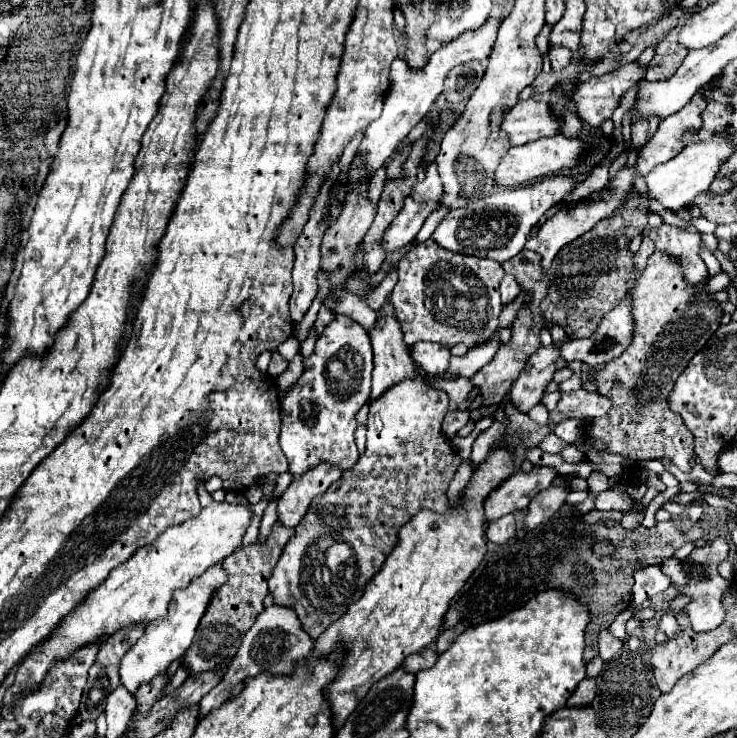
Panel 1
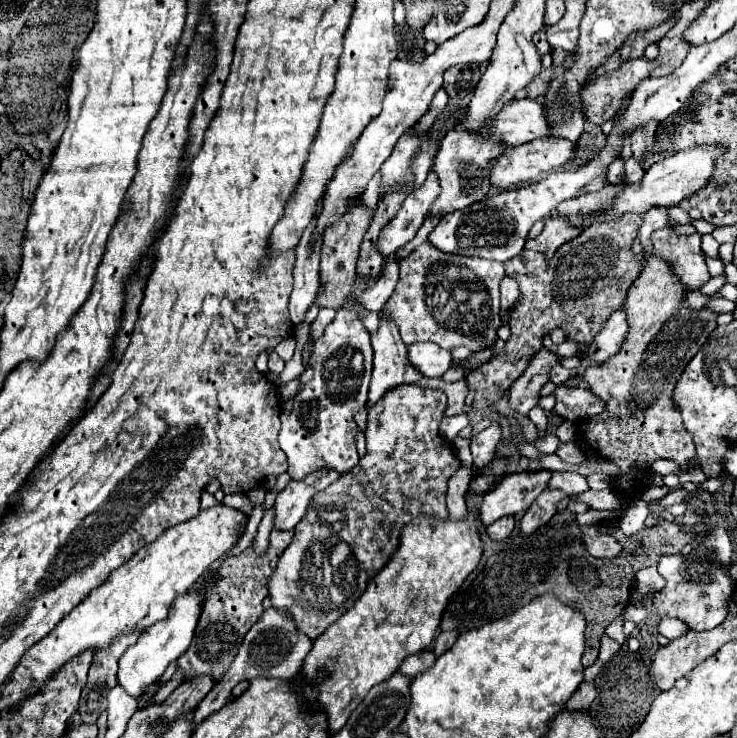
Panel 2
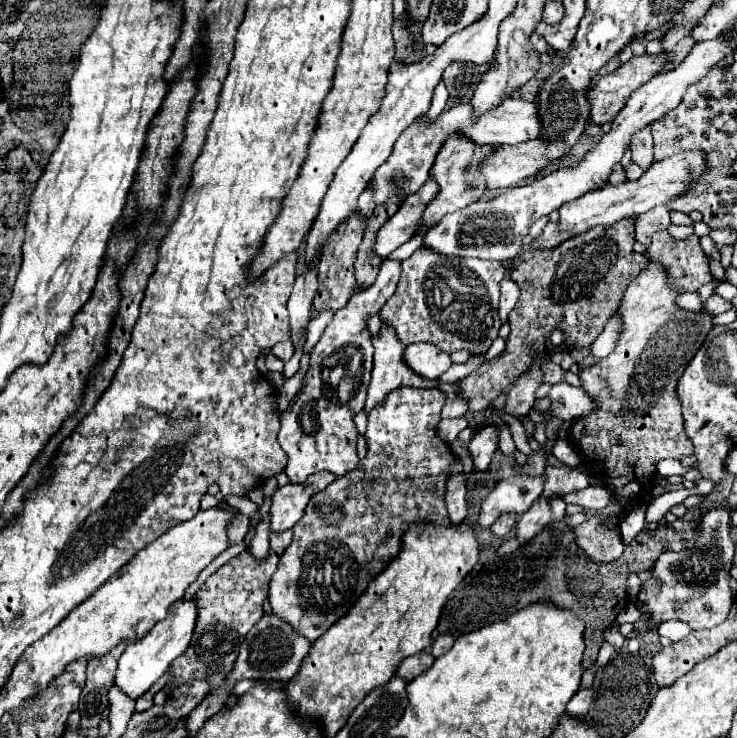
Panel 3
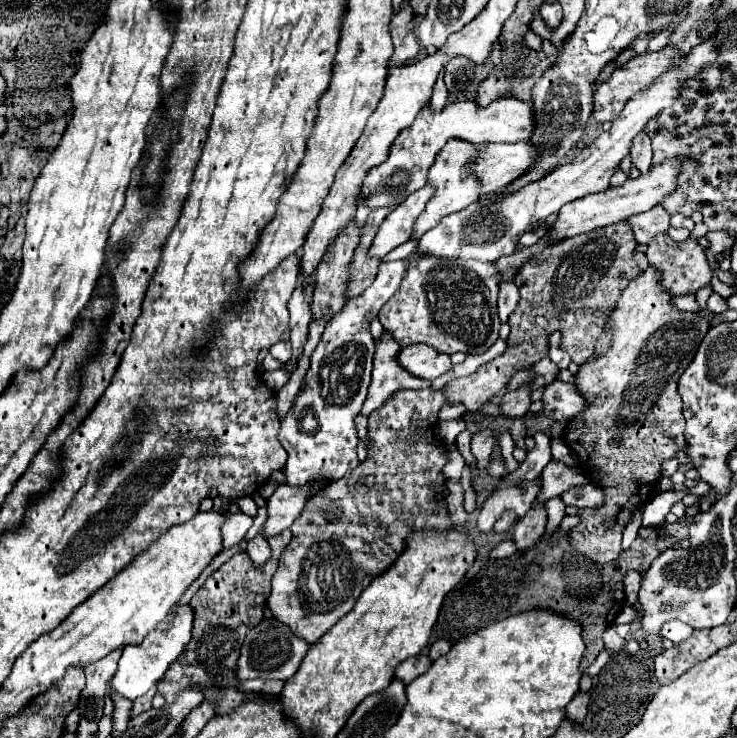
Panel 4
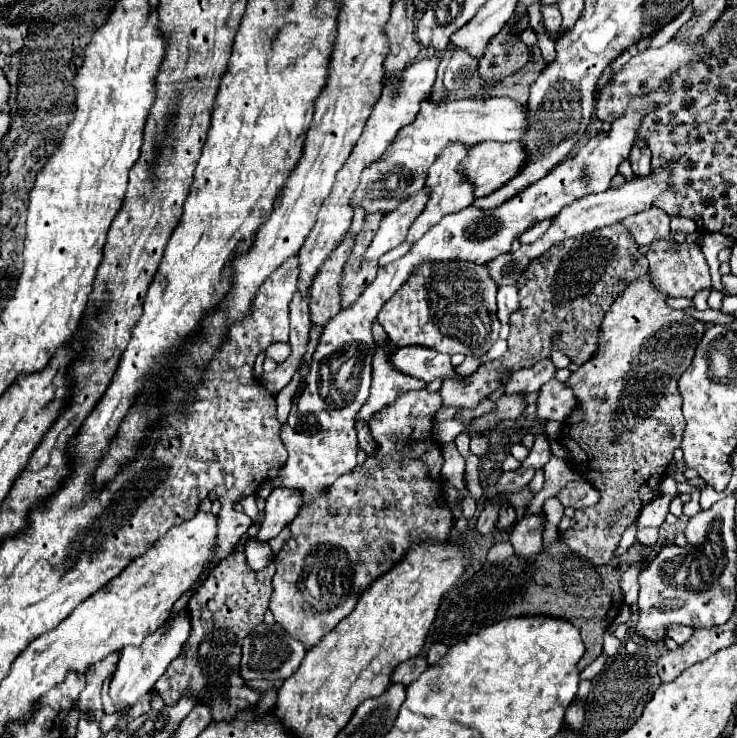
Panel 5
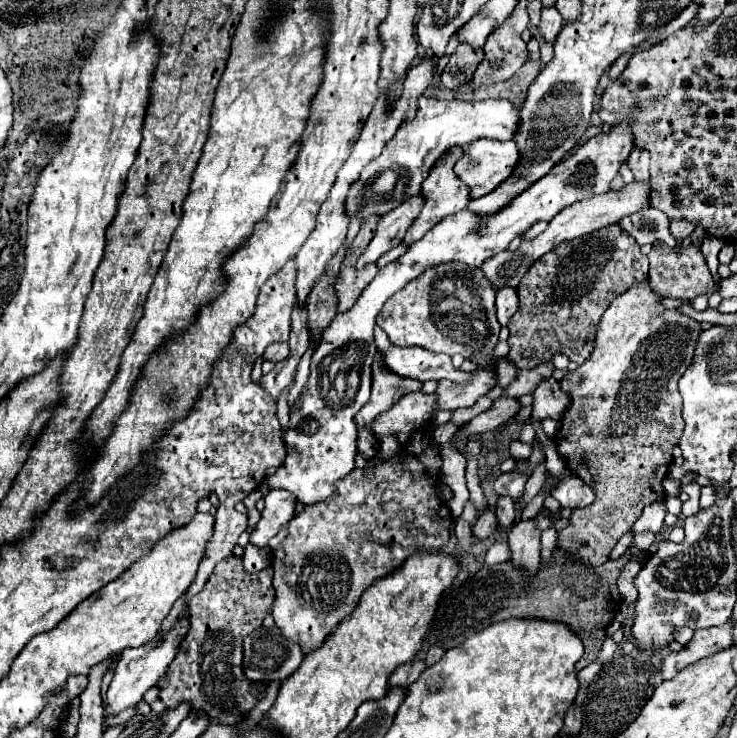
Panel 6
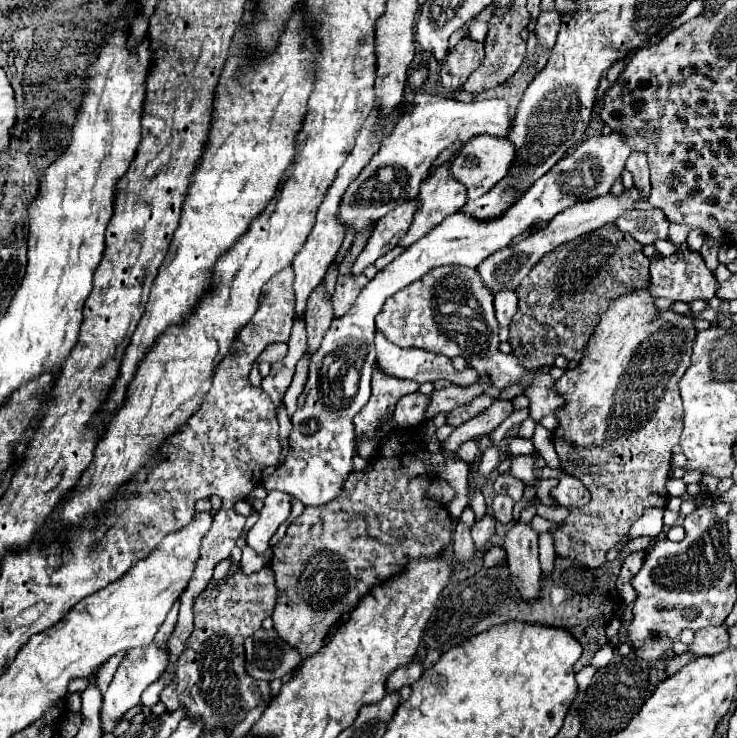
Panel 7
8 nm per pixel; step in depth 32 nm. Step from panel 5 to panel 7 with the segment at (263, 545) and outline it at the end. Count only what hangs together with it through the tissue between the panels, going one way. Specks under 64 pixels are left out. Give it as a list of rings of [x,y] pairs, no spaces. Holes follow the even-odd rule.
[[[244,546],[242,550],[242,560],[240,560],[240,568],[244,574],[252,574],[252,572],[258,572],[262,570],[270,560],[266,560],[264,554],[258,554],[254,548],[250,546]]]

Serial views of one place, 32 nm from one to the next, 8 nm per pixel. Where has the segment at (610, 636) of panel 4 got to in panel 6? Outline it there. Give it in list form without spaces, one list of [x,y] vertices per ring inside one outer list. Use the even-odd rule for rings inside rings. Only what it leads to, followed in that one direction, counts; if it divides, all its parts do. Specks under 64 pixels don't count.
[[[606,636],[604,646],[602,646],[602,650],[600,650],[600,654],[598,654],[598,658],[596,658],[596,660],[600,660],[600,662],[604,662],[604,664],[606,664],[606,662],[608,662],[608,660],[614,656],[616,648],[618,648],[618,642],[614,642],[614,638]]]

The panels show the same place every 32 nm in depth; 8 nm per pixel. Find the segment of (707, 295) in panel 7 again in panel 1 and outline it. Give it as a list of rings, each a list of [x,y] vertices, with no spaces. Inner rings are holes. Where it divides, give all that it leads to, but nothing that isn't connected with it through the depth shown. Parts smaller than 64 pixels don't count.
[[[662,224],[654,230],[650,230],[650,240],[654,240],[656,250],[664,250],[672,256],[676,256],[686,272],[686,280],[696,284],[708,278],[708,268],[702,262],[698,250],[700,250],[700,234],[690,234],[682,228]]]

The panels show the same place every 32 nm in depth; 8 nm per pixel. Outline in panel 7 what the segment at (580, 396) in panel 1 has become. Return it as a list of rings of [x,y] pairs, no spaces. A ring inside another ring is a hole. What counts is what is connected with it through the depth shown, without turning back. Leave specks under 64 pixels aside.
[[[536,374],[532,386],[526,390],[530,398],[530,410],[534,414],[534,422],[540,422],[548,414],[556,414],[560,406],[564,406],[564,398],[556,392],[556,380],[548,374]]]

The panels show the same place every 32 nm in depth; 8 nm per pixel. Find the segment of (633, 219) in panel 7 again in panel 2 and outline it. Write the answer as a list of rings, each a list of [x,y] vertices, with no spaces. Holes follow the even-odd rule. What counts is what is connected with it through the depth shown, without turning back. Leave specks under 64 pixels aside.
[[[652,208],[644,214],[644,224],[640,226],[640,242],[642,242],[642,258],[646,258],[650,252],[652,252],[652,240],[650,240],[650,234],[654,230],[658,230],[660,226],[666,226],[668,224],[668,212],[664,208]]]

